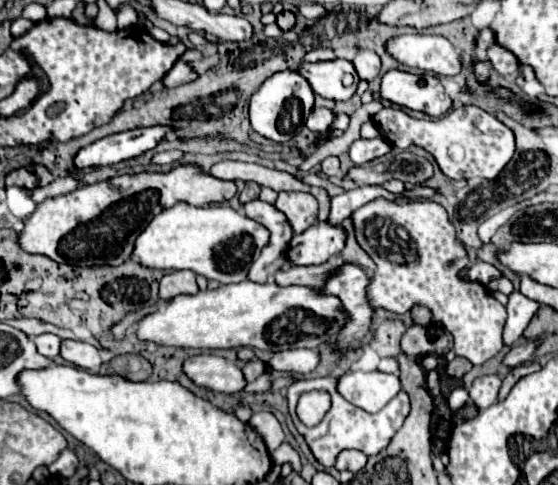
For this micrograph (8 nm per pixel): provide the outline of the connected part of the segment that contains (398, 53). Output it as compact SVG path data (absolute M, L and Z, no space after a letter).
M398 35L384 43L384 51L396 61L416 67L434 75L456 75L462 65L462 57L452 43L440 35Z

